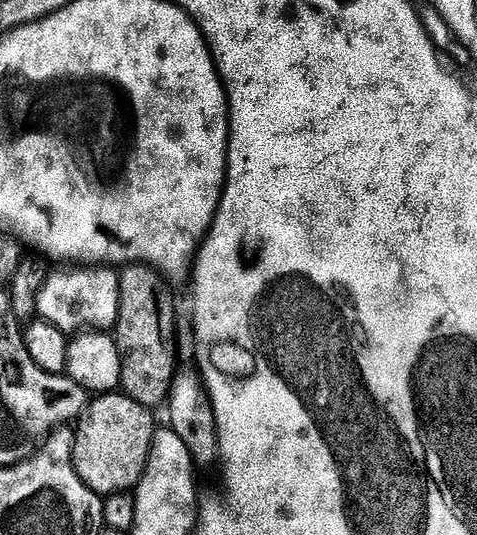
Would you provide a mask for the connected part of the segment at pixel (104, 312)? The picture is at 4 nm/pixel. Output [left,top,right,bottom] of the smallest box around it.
[35,267,120,335]

